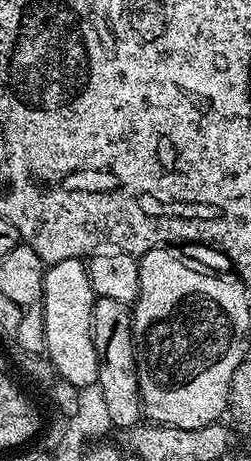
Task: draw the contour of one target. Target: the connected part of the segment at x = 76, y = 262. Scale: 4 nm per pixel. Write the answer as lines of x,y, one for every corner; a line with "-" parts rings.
81,258
62,259
44,270
44,328
42,349
57,369
58,375
79,391
86,391
98,382
100,356
94,347
92,316
96,292
92,289
88,266

